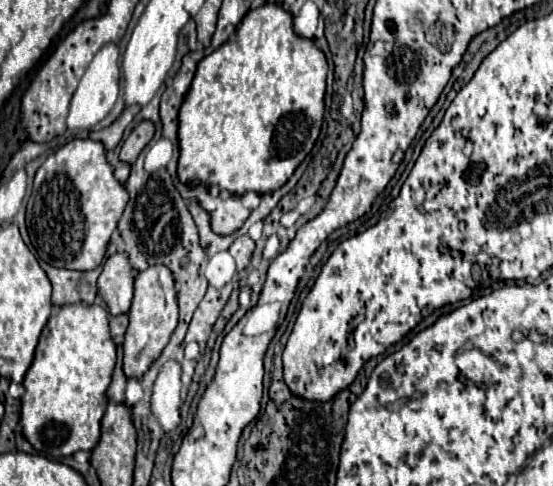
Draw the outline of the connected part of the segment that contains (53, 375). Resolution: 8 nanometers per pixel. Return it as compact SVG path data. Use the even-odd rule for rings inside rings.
M68 304L50 316L46 322L40 342L34 352L34 360L22 380L24 394L20 398L20 424L24 438L32 448L46 458L72 456L78 450L92 450L100 440L100 414L104 414L106 388L116 364L116 344L108 334L108 312L104 306L86 306L86 304Z

